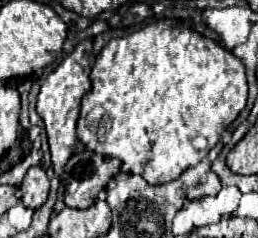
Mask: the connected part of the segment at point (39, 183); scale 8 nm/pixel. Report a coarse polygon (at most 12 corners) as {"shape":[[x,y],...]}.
{"shape":[[40,166],[26,172],[20,194],[26,208],[40,208],[50,180]]}

